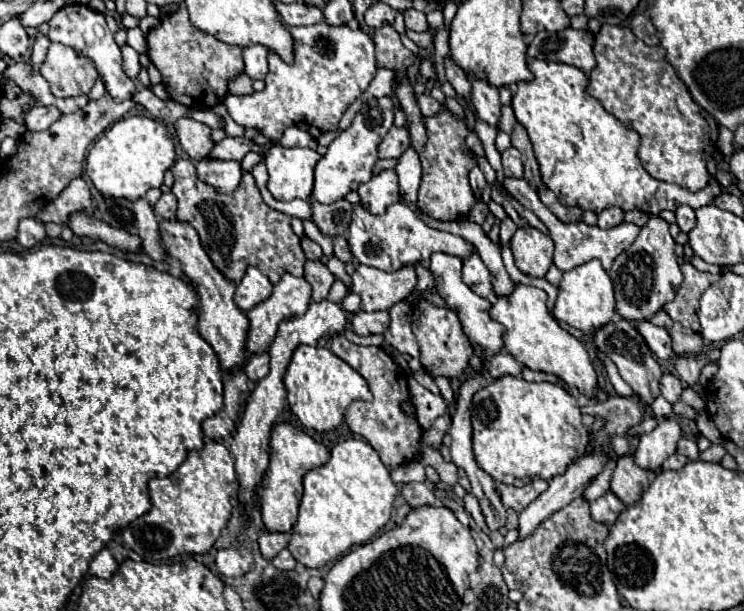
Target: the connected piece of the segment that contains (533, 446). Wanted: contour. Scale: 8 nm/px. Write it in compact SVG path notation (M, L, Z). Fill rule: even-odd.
M504 375L490 381L474 393L472 399L472 429L474 429L474 455L478 465L500 483L520 485L520 479L552 479L562 475L572 459L580 457L588 443L588 429L582 425L582 415L576 399L560 385L554 383L528 383L522 377Z

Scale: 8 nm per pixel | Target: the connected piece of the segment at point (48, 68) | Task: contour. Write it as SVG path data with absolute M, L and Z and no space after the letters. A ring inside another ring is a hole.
M62 43L50 45L40 73L50 83L50 91L56 97L88 93L98 77L96 65L90 57L84 57L76 53L74 47Z

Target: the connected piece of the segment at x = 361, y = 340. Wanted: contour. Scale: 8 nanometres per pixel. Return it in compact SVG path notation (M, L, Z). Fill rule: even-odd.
M347 328L343 334L350 342L352 342L356 345L378 346L378 347L383 347L383 345L384 345L384 336L382 334L360 336L360 335L356 335L356 333L349 330L349 328Z

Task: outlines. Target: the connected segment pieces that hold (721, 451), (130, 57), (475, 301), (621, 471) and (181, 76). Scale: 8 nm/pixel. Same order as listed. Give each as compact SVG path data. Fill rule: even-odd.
M712 444L709 449L700 453L700 459L713 463L721 463L725 454L726 450L723 446Z
M124 45L124 47L122 47L122 67L124 67L124 73L126 73L128 77L138 75L138 71L140 71L138 53L136 53L130 45Z
M436 253L432 255L432 261L430 261L430 271L436 279L436 289L438 289L438 295L448 303L450 309L454 309L464 325L464 331L466 335L470 337L472 345L478 345L484 349L486 353L486 359L492 359L492 355L496 355L500 349L502 349L502 335L504 335L504 327L496 321L490 319L488 311L490 311L490 301L488 299L482 299L478 297L476 293L472 293L464 283L462 283L462 259L456 257L456 255L446 255L446 253Z
M634 453L622 455L618 459L618 467L614 469L610 491L614 491L624 505L634 505L646 487L648 487L648 471L636 465Z
M180 5L174 13L166 13L160 19L160 25L148 31L146 41L148 57L160 71L168 97L188 109L212 109L222 103L228 93L228 81L244 73L242 49L192 29L184 5Z

